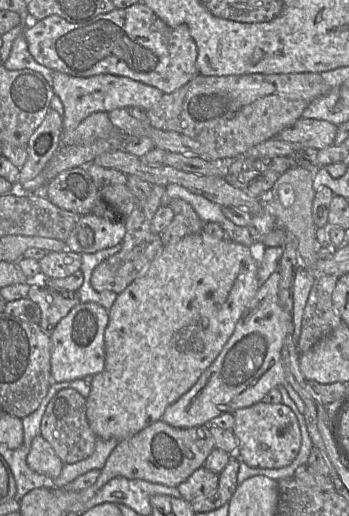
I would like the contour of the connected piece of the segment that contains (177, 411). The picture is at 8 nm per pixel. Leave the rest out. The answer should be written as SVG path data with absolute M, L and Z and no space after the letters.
M276 270L259 286L217 358L188 392L166 408L162 421L183 429L198 425L210 426L210 420L223 413L233 414L238 409L261 402L278 385L286 388L299 412L305 412L303 400L285 378L281 360L283 341L290 328L292 316L280 304L279 280L280 274Z

